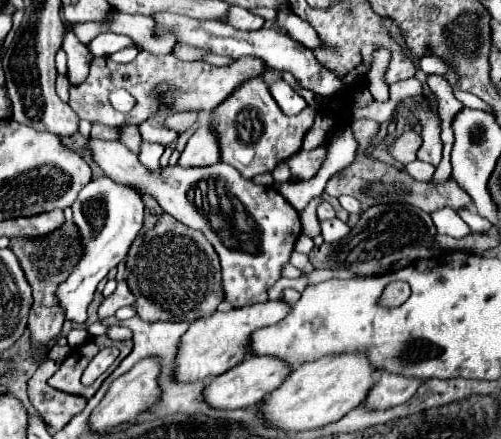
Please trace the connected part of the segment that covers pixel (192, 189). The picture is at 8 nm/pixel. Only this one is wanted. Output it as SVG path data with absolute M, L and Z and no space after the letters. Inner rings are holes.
M89 137L91 159L113 181L153 195L165 213L191 229L199 229L215 247L223 267L225 299L235 307L267 301L267 289L281 277L281 267L301 235L301 219L295 207L273 187L257 185L241 177L229 163L209 167L165 167L149 173L125 145L119 141L101 141Z

